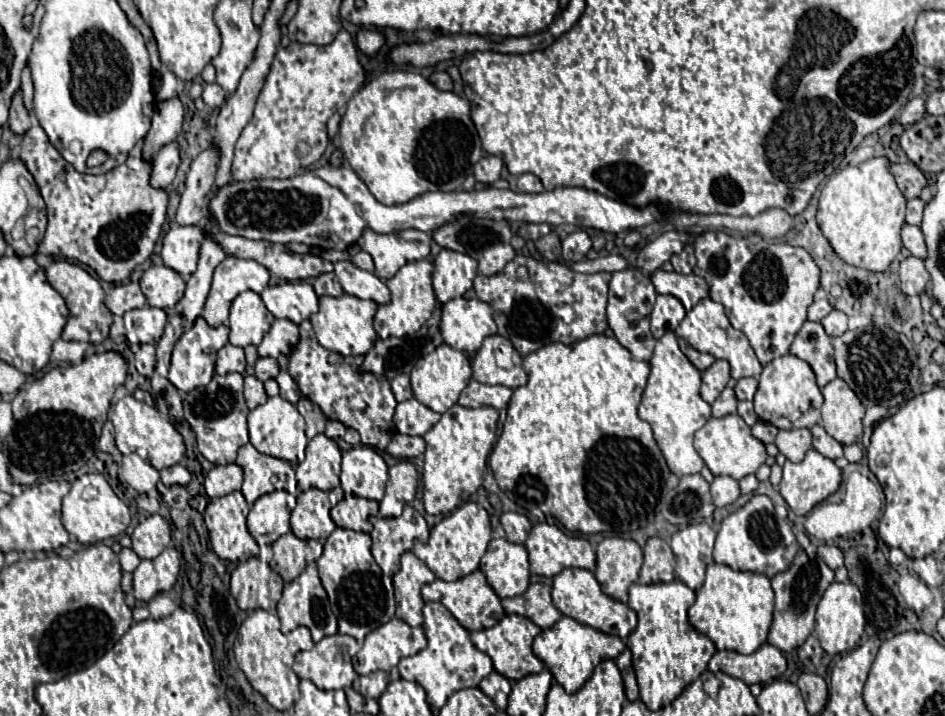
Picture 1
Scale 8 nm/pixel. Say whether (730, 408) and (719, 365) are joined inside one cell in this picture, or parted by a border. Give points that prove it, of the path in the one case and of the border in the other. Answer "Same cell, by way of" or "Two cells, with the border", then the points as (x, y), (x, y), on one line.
Two cells, with the border (711, 405), (716, 401), (716, 398), (720, 396), (722, 390), (724, 390), (724, 388), (727, 387)

